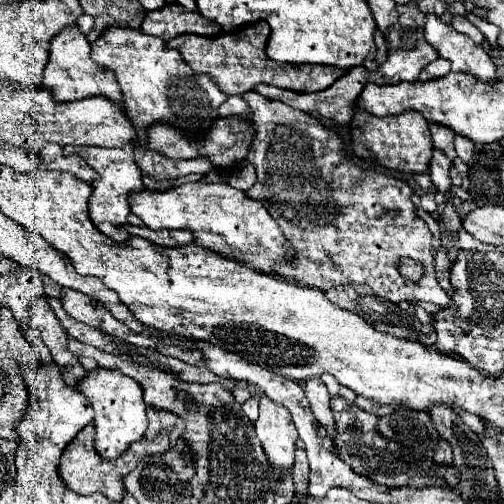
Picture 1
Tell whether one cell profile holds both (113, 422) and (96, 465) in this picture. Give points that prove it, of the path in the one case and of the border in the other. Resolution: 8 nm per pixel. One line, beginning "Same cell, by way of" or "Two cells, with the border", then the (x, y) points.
Two cells, with the border (92, 422), (95, 430), (93, 445), (97, 453), (108, 460), (118, 459), (130, 444), (144, 438)

